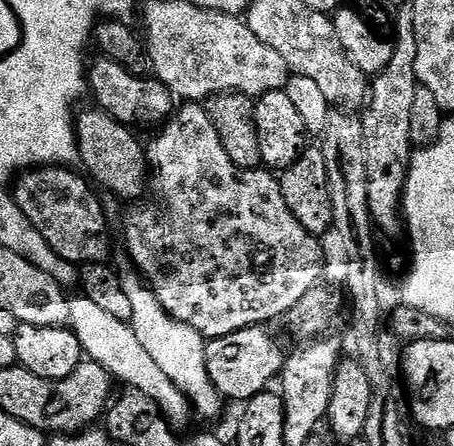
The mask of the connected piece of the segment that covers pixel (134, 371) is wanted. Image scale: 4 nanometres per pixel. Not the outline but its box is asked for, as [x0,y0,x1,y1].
[69,294,193,430]

